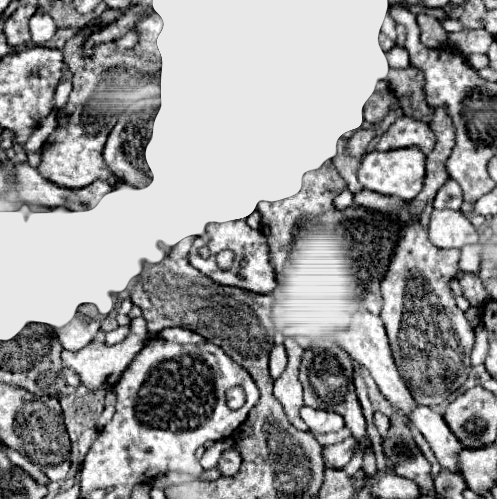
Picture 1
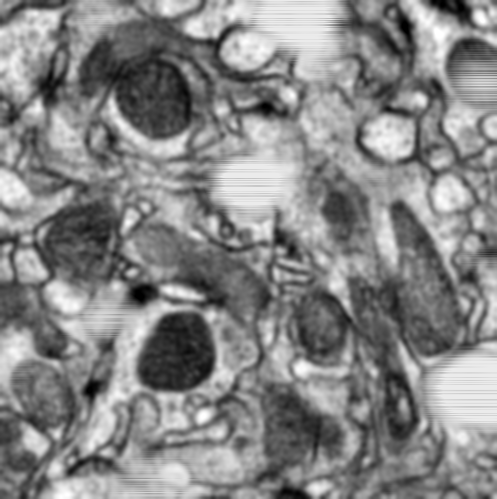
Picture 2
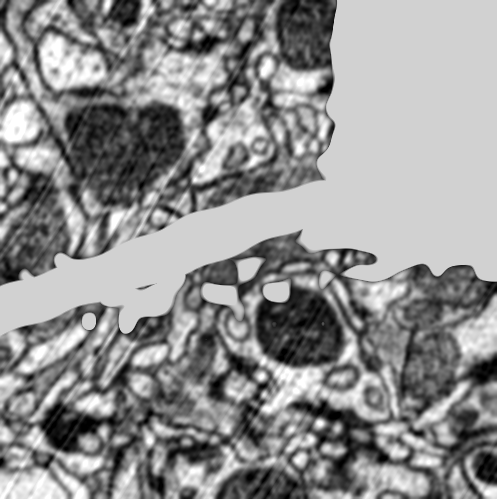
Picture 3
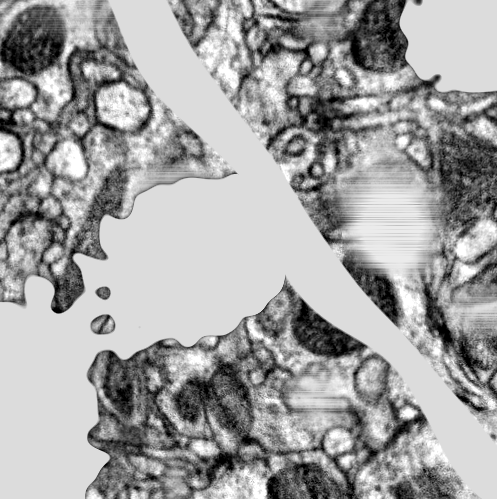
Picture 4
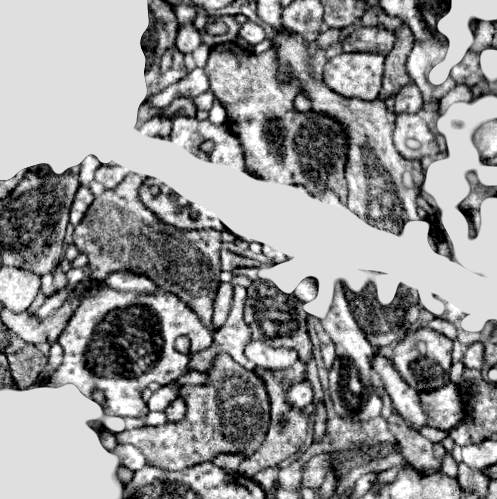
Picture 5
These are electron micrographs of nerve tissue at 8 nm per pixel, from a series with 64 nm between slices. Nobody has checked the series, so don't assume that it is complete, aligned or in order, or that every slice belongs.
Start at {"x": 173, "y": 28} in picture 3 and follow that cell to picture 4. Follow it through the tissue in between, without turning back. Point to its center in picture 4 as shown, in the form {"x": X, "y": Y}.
{"x": 254, "y": 41}

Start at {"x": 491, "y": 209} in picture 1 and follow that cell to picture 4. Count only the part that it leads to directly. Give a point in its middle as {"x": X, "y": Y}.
{"x": 22, "y": 116}

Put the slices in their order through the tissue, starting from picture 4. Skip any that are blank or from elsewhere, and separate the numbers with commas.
4, 2, 5, 1, 3

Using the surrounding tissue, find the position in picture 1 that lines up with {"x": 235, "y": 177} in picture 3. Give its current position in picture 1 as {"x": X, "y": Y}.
{"x": 228, "y": 287}

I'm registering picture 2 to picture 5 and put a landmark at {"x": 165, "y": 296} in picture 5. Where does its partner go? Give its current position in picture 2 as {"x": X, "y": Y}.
{"x": 216, "y": 309}

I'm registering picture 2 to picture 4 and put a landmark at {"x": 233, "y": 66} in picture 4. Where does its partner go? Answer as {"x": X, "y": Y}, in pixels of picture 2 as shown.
{"x": 313, "y": 128}

